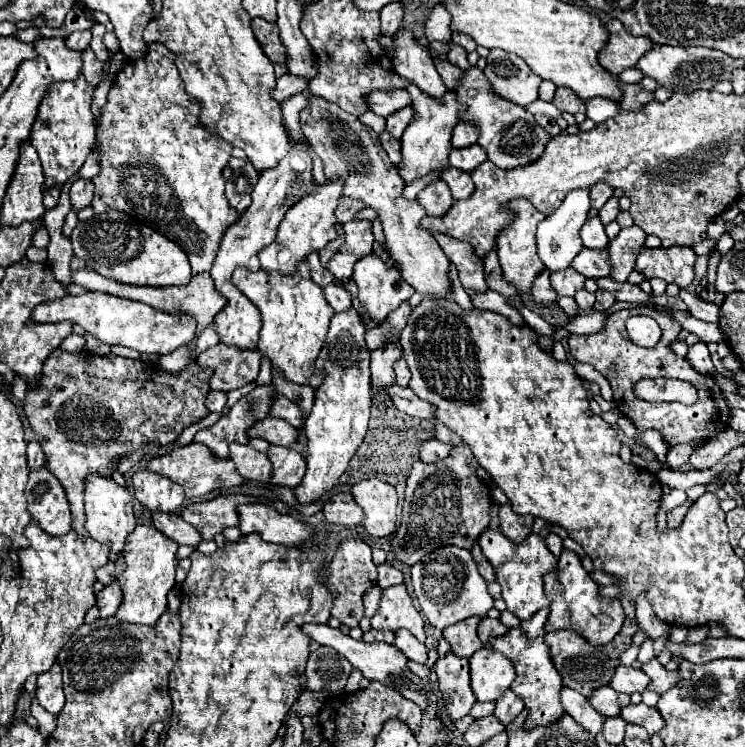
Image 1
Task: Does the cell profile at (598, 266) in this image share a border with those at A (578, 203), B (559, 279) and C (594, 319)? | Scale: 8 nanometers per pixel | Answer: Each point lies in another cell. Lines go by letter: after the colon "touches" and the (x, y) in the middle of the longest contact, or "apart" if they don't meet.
A: touches (575, 256)
B: touches (578, 271)
C: apart

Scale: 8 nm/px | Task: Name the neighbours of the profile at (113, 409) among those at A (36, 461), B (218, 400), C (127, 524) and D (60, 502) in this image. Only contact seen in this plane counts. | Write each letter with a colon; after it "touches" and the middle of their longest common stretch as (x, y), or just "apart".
A: touches (42, 451)
B: touches (205, 402)
C: touches (83, 499)
D: touches (64, 492)

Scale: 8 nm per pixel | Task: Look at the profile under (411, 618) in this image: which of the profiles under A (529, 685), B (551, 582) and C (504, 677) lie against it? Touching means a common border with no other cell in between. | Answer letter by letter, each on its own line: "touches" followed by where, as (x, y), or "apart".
A: apart
B: apart
C: apart

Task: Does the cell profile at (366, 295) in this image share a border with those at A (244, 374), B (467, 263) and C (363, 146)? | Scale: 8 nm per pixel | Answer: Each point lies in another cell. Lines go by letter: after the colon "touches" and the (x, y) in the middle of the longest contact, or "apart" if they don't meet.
A: apart
B: apart
C: touches (405, 280)

